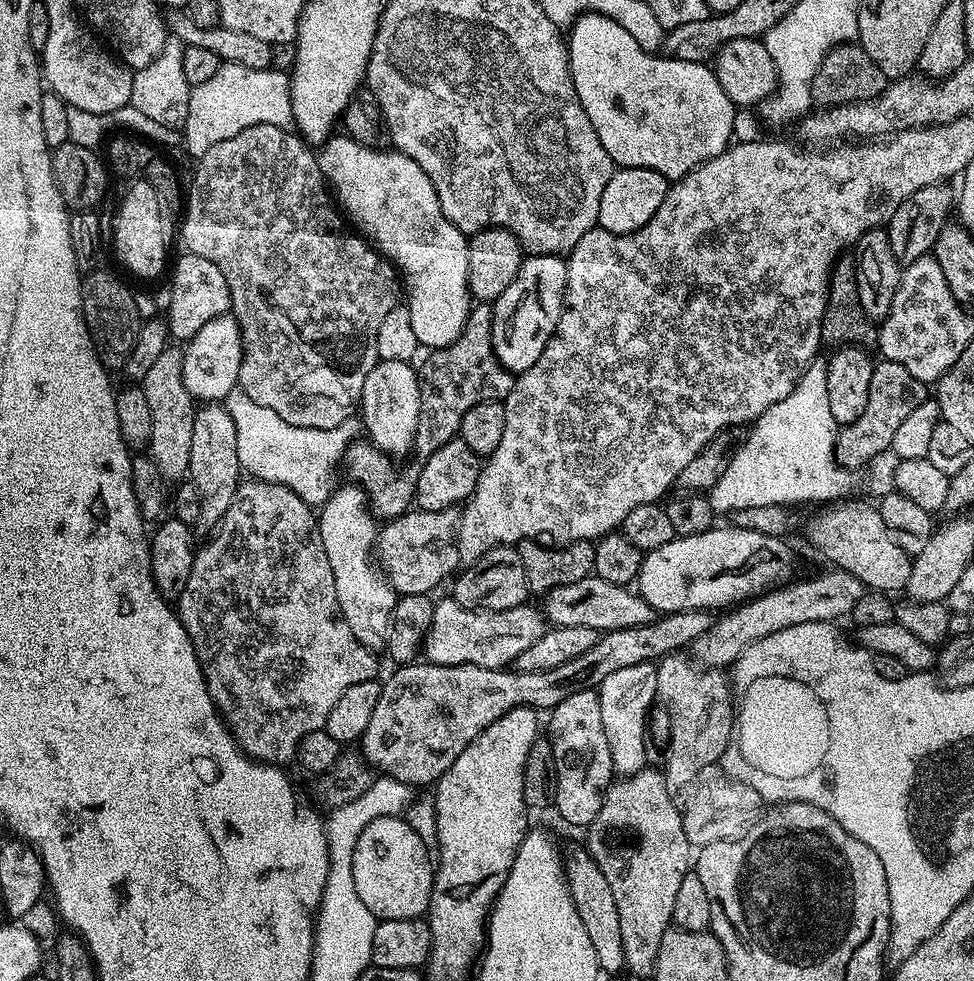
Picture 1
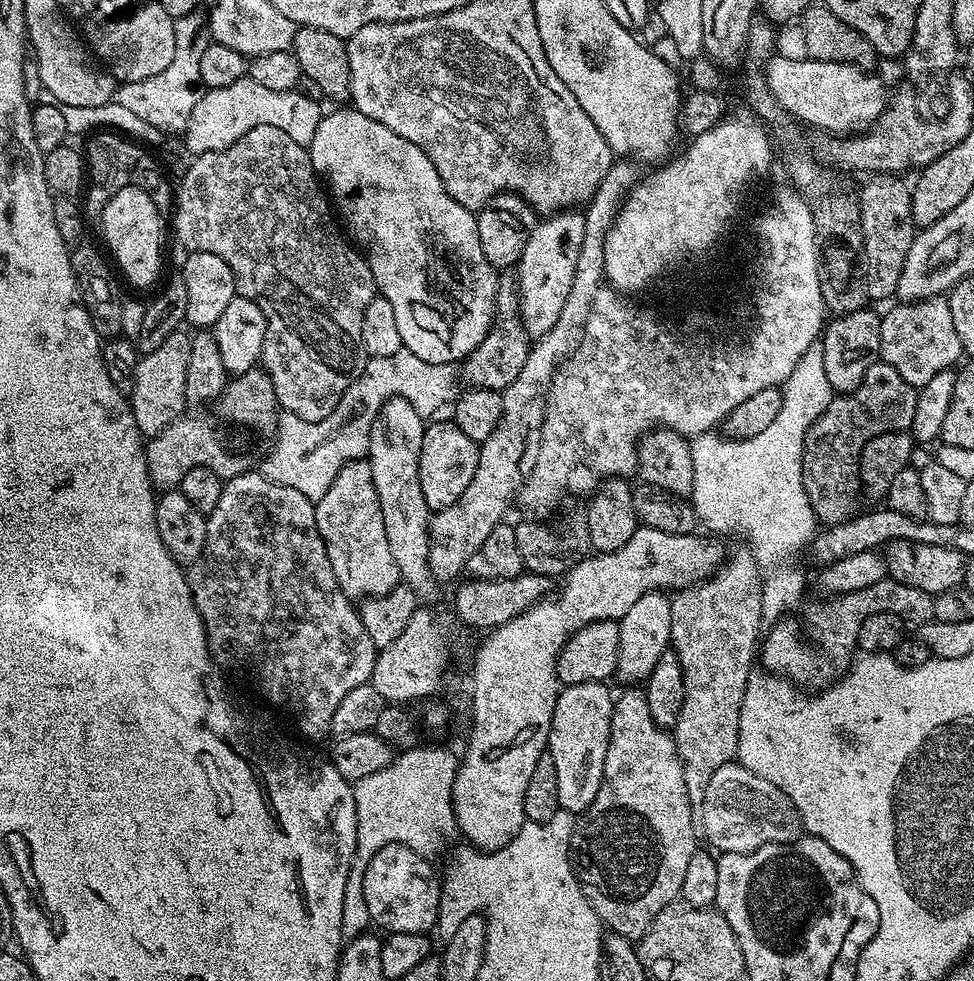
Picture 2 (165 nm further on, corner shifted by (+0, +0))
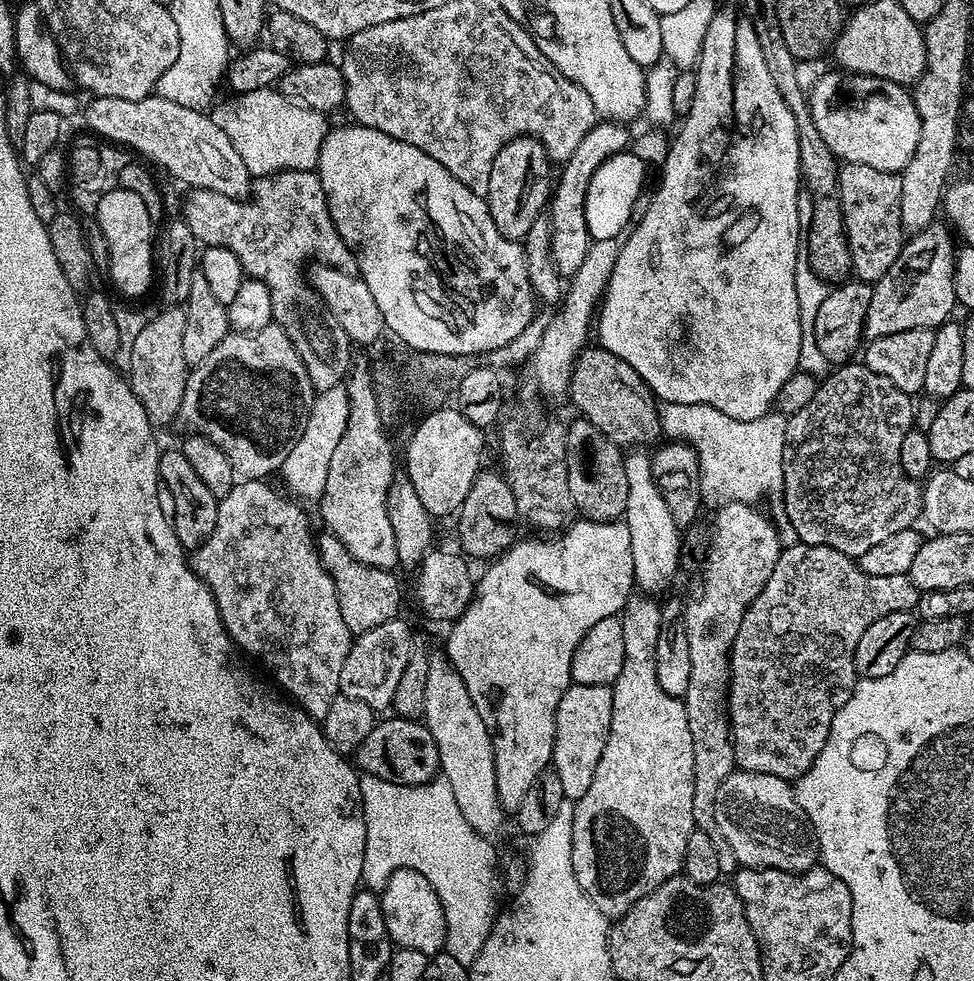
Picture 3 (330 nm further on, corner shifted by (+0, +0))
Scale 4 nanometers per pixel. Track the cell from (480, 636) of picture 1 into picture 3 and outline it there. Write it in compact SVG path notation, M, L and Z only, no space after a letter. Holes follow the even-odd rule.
M404 618L382 622L374 630L359 633L352 641L350 654L346 654L346 666L342 666L340 695L358 698L374 710L391 709L394 690L401 681L402 670L410 662L413 647L412 632Z

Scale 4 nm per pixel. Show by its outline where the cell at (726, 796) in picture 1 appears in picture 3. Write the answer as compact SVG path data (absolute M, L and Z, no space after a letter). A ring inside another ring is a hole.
M734 771L718 786L714 822L726 837L727 851L746 868L808 872L817 867L820 841L810 818L798 806L795 787L774 774Z

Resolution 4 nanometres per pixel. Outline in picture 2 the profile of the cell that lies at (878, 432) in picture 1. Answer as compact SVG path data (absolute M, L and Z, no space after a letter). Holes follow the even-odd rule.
M877 362L866 370L866 378L856 387L855 392L833 395L830 406L808 427L808 434L804 437L804 457L802 458L802 482L806 494L810 498L810 506L814 510L817 521L821 525L840 524L857 515L856 495L862 492L860 483L860 455L870 442L870 438L878 438L878 434L887 432L903 432L911 429L916 405L917 389L912 387L894 366Z

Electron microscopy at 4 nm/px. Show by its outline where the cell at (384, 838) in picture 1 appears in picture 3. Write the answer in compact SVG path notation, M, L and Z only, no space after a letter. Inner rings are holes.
M413 868L394 870L379 897L382 914L386 918L386 930L396 948L422 950L422 954L429 958L444 951L448 919L434 886L425 876L418 874L418 870Z

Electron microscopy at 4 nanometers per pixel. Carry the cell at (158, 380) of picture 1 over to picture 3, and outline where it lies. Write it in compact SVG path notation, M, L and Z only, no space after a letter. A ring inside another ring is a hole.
M168 306L156 317L148 318L142 331L138 333L138 338L133 340L133 349L130 357L130 368L126 373L128 384L134 390L138 402L142 402L142 410L146 410L146 418L150 421L153 429L161 430L167 426L171 420L175 421L180 415L182 406L182 394L186 390L190 365L182 354L182 330L186 330L186 314L183 307Z

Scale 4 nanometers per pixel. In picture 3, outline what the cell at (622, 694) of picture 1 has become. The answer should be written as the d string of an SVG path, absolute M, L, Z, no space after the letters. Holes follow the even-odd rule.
M632 450L625 455L626 510L622 517L630 530L630 554L634 558L634 584L641 593L664 592L672 584L680 568L680 536L682 529L670 518L658 486L652 477L652 458L647 451Z

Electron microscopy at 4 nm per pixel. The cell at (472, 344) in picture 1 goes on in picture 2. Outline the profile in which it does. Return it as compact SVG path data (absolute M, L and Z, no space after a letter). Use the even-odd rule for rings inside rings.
M504 270L499 273L494 306L496 309L492 315L492 325L486 338L482 338L482 342L478 342L476 349L464 357L462 367L464 367L465 385L468 388L485 388L503 393L504 388L510 386L514 378L518 378L518 373L522 370L533 345L526 326L522 322L520 280L515 271Z

